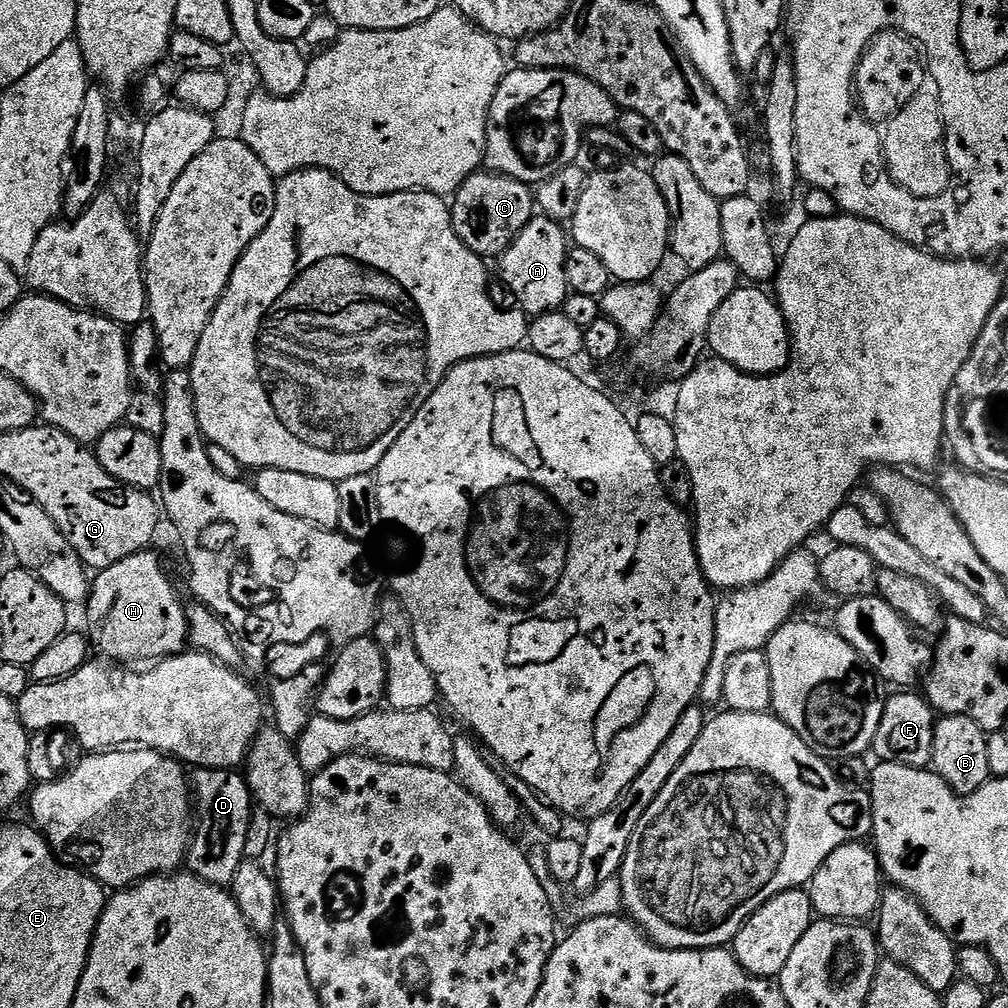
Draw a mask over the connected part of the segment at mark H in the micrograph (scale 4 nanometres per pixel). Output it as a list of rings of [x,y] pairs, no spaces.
[[[145,550],[114,566],[99,569],[86,601],[87,635],[104,656],[112,660],[153,660],[178,656],[189,643],[186,604],[180,601],[160,556]]]

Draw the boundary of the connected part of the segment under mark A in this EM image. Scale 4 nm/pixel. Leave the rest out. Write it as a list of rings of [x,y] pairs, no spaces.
[[[543,214],[533,215],[522,234],[514,241],[504,255],[499,257],[500,276],[506,287],[512,291],[519,307],[529,317],[535,318],[547,312],[558,312],[568,301],[570,289],[566,282],[566,262],[570,236],[565,225],[559,220],[551,220]]]

